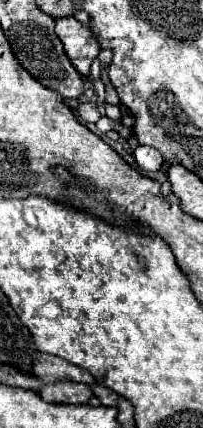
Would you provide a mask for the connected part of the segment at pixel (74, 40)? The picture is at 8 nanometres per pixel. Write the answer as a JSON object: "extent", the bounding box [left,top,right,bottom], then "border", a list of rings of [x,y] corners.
{"extent":[56,17,100,75],"border":[[[58,17],[56,19],[56,33],[64,45],[64,51],[72,65],[78,69],[80,75],[88,75],[92,61],[100,53],[100,45],[92,35],[90,27],[82,25],[74,17]]]}

